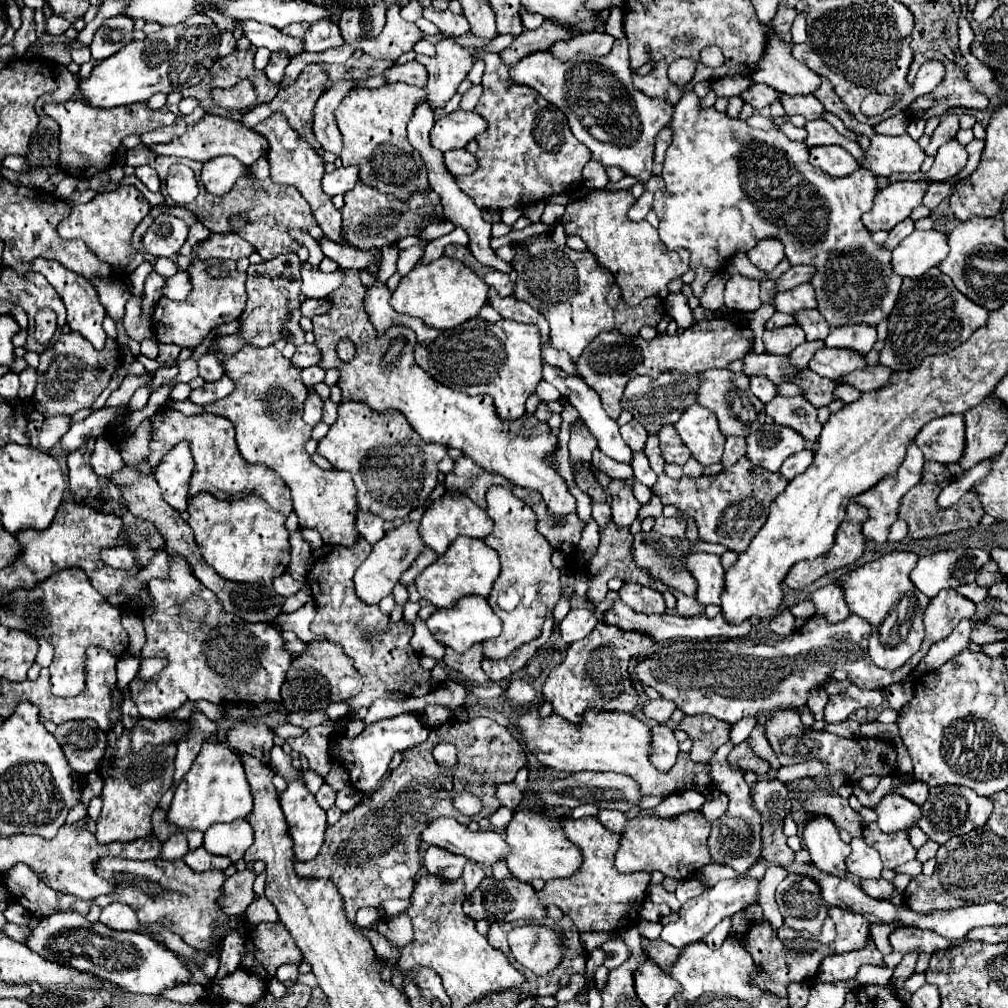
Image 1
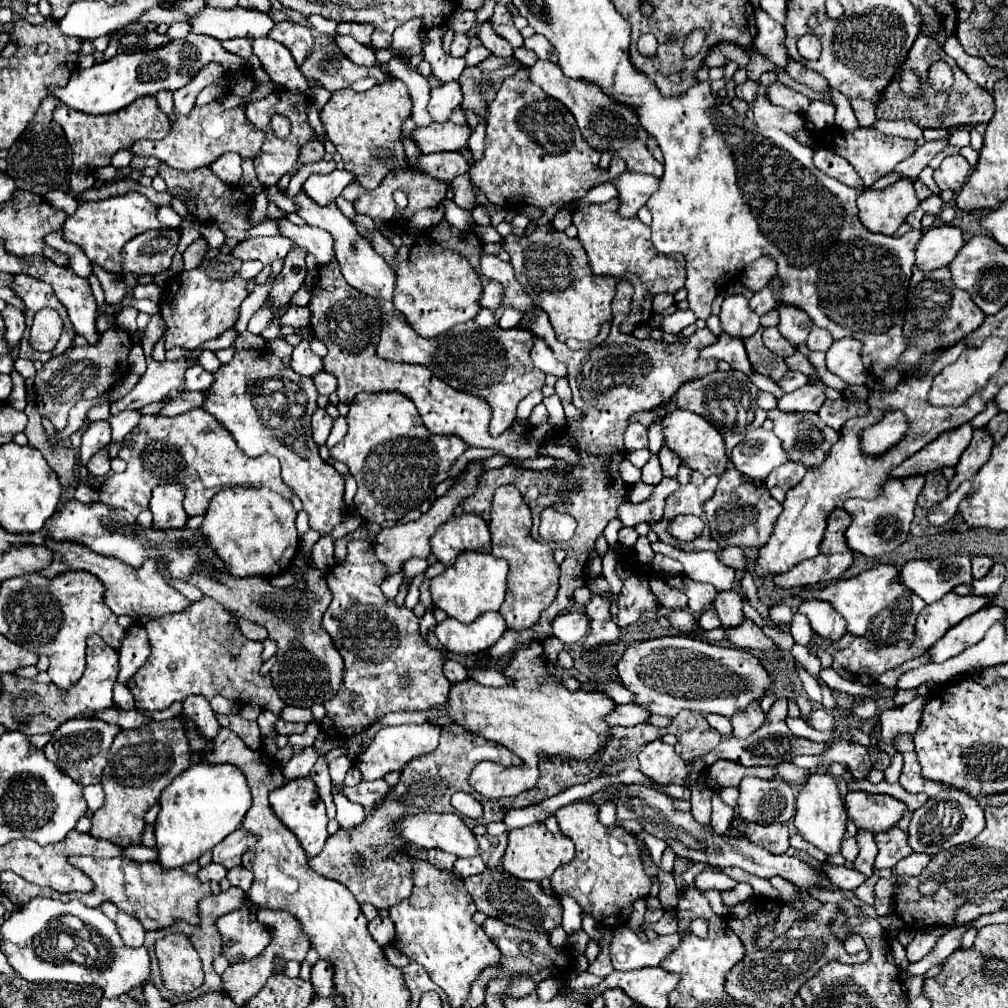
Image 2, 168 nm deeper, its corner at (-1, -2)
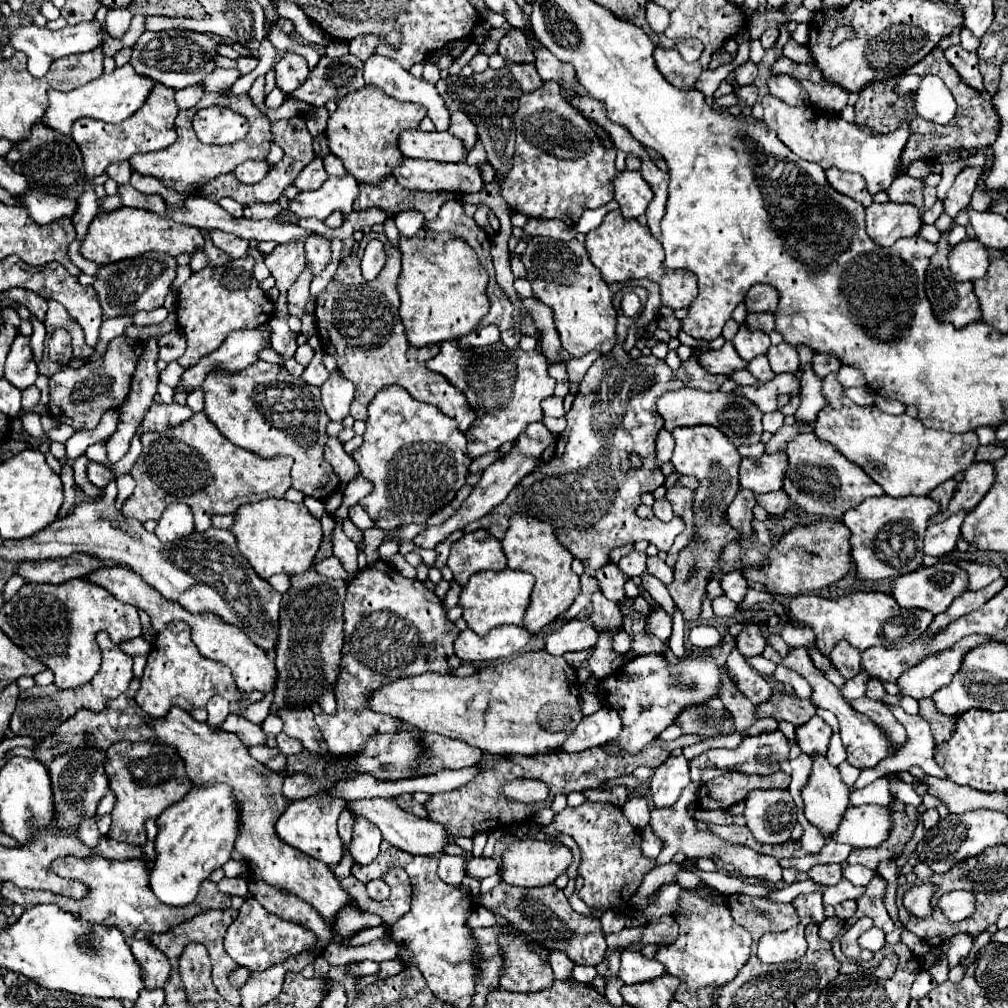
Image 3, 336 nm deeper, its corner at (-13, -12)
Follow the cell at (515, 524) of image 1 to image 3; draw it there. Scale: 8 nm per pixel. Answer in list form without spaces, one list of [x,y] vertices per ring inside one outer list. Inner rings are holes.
[[[523,513],[511,517],[509,529],[501,545],[507,555],[509,569],[527,571],[535,577],[531,603],[525,613],[525,629],[529,633],[537,633],[539,629],[555,621],[563,611],[567,611],[575,601],[575,597],[579,595],[579,577],[571,571],[573,555],[559,543],[555,529],[549,523],[541,523],[539,519]]]

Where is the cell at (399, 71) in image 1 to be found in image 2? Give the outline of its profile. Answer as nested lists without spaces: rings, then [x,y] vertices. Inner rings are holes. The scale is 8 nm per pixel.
[[[335,45],[313,49],[301,65],[301,73],[329,91],[345,87],[351,87],[355,91],[367,91],[393,79],[379,67],[361,67],[351,63]]]

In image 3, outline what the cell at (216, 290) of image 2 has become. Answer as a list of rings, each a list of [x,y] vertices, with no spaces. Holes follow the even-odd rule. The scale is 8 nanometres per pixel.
[[[245,255],[221,267],[205,267],[195,271],[179,287],[177,323],[187,335],[187,349],[183,357],[179,357],[179,365],[183,369],[197,365],[201,357],[217,351],[231,331],[257,329],[271,319],[273,303],[265,291],[259,289],[259,283],[253,277],[253,265],[255,259]]]

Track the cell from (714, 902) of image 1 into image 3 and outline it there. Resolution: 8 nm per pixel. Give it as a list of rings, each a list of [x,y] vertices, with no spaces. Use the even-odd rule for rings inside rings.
[[[623,951],[621,969],[619,969],[619,979],[623,983],[627,983],[627,985],[643,983],[643,981],[651,981],[651,979],[661,977],[661,975],[665,975],[665,969],[659,961],[645,959],[641,953]]]

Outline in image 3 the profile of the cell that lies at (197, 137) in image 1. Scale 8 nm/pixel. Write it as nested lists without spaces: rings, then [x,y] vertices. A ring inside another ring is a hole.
[[[231,91],[205,93],[203,99],[195,107],[179,111],[179,115],[175,119],[175,129],[177,129],[177,141],[173,145],[169,145],[167,149],[161,149],[161,151],[153,151],[153,153],[133,155],[129,159],[129,163],[131,163],[133,171],[137,171],[141,175],[151,175],[151,177],[159,179],[167,189],[173,189],[177,193],[193,193],[195,191],[195,185],[203,185],[203,181],[211,181],[211,177],[231,173],[243,161],[249,161],[249,159],[265,159],[267,153],[269,153],[271,121],[257,109],[257,105],[247,95],[233,95]],[[209,105],[229,105],[233,111],[245,115],[247,121],[249,121],[249,125],[251,125],[249,135],[243,141],[237,141],[233,145],[203,145],[197,139],[195,131],[193,131],[191,119],[193,119],[193,115],[199,109],[209,107]]]

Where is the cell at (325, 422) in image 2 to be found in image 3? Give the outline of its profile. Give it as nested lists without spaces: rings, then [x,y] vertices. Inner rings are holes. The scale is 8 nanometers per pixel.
[[[329,437],[327,445],[325,445],[325,457],[343,485],[347,485],[349,481],[353,481],[355,477],[361,475],[359,465],[353,461],[353,457],[349,453],[345,453],[345,449],[337,437]]]

